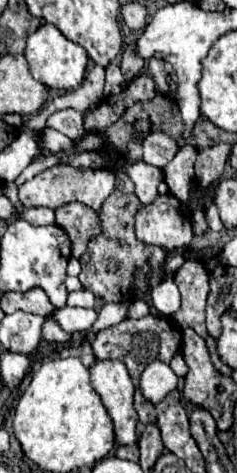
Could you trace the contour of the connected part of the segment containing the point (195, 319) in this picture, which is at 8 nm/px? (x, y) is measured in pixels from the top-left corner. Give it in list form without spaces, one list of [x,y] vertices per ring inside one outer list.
[[[187,260],[175,272],[175,284],[181,290],[181,308],[173,316],[175,324],[185,330],[193,328],[201,338],[207,338],[205,328],[205,300],[209,294],[209,276],[207,266],[199,260]]]

